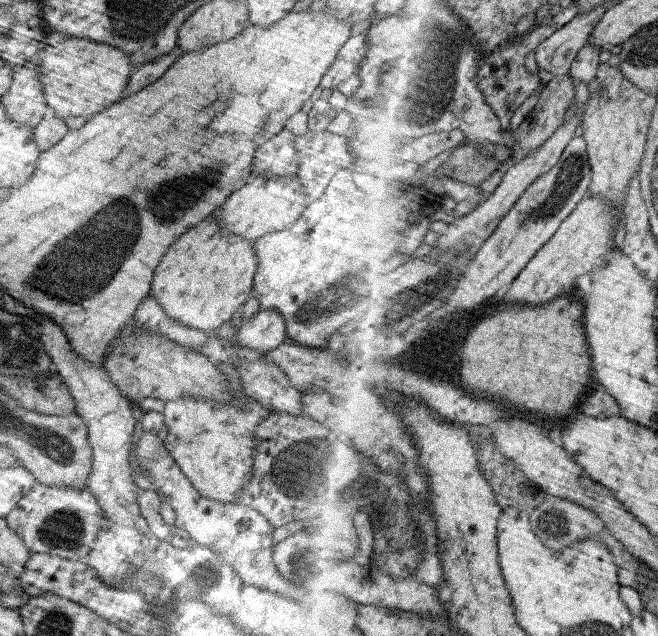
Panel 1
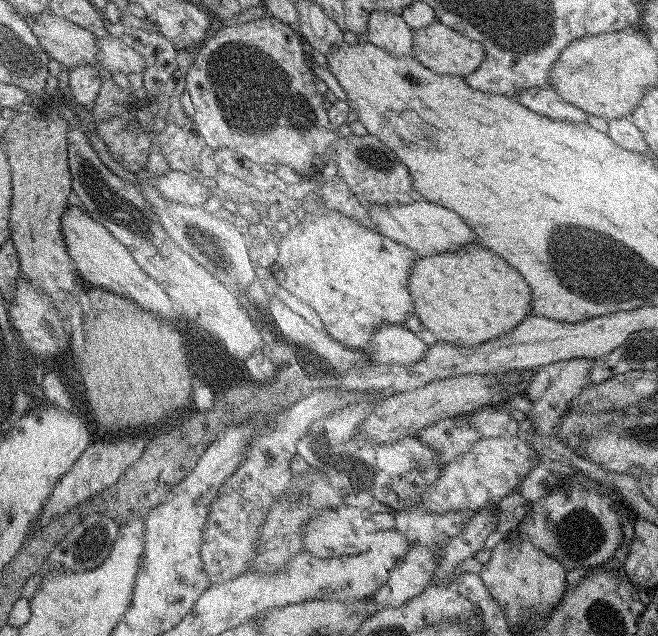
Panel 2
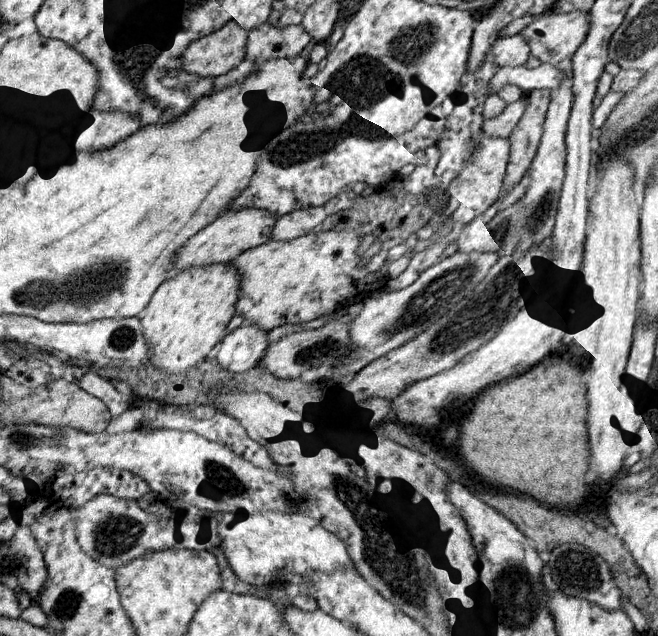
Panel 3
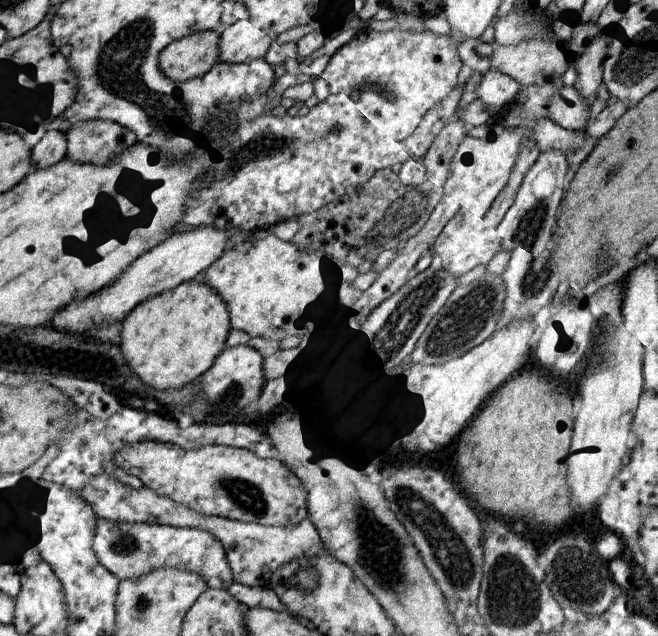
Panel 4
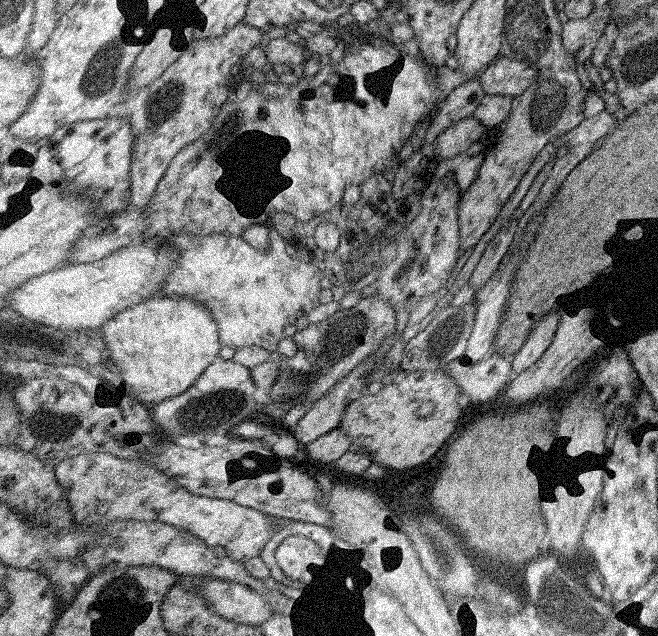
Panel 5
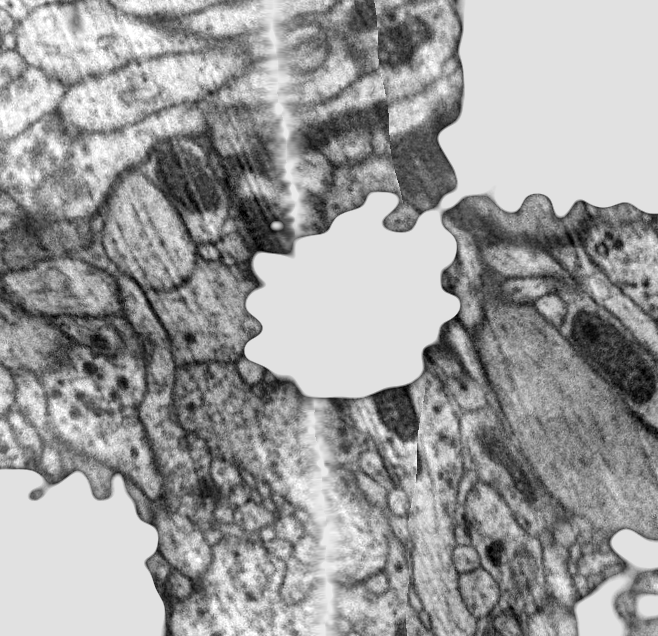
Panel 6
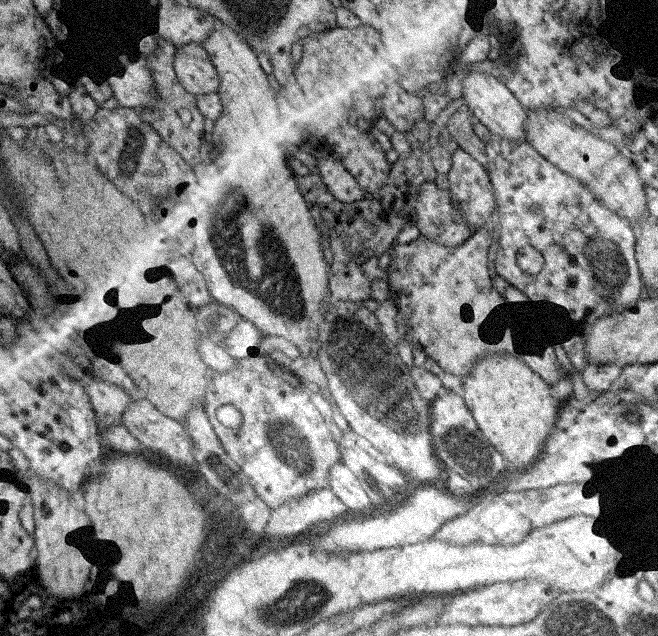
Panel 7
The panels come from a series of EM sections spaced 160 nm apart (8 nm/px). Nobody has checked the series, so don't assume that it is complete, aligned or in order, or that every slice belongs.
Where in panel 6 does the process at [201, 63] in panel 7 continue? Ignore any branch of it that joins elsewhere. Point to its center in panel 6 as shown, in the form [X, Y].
[480, 592]

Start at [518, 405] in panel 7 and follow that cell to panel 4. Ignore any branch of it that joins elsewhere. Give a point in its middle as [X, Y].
[172, 340]

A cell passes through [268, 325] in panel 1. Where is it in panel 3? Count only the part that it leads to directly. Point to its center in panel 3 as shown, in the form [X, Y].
[242, 348]

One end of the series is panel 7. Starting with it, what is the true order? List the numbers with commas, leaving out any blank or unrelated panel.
7, 6, 5, 4, 3, 2, 1

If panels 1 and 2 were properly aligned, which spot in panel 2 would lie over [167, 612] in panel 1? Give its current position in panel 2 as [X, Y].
[497, 614]

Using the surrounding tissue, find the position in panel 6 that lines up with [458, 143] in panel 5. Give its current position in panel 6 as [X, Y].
[441, 540]

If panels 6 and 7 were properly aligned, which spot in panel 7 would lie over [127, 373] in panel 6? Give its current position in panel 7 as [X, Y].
[543, 244]

